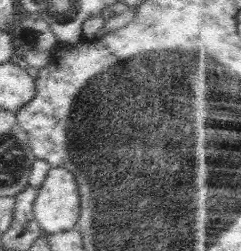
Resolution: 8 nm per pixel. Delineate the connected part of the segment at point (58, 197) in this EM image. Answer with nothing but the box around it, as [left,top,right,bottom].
[33,166,80,234]

